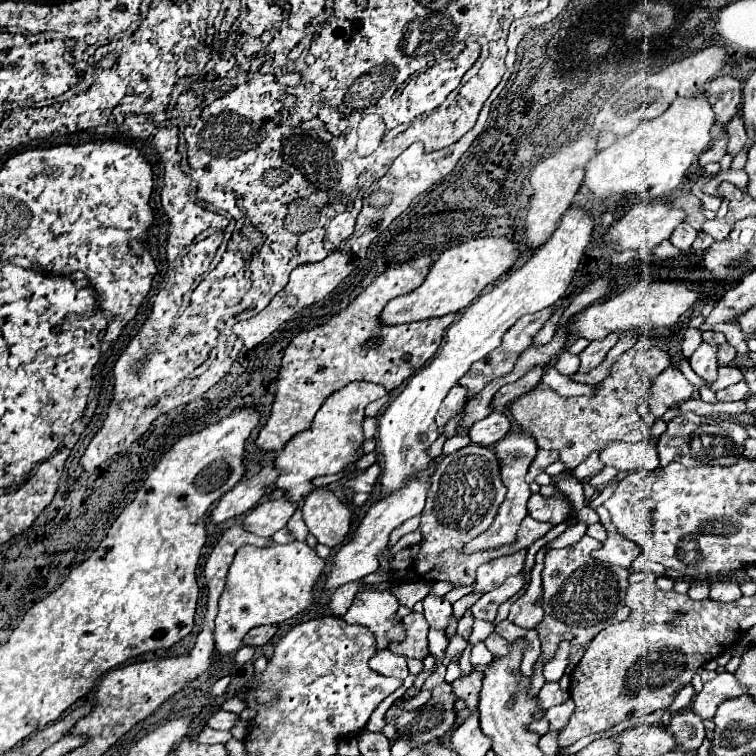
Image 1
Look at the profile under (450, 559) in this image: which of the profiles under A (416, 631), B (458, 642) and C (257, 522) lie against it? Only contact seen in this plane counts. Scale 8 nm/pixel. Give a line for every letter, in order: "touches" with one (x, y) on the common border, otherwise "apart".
A: apart
B: apart
C: apart

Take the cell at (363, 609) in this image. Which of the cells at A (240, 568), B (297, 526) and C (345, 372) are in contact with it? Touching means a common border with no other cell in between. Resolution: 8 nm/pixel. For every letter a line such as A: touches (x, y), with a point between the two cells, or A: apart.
A: apart
B: apart
C: apart

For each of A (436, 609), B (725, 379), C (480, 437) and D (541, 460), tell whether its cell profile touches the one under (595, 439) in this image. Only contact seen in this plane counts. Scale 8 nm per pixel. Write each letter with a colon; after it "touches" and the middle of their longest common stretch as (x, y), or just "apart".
A: apart
B: apart
C: touches (509, 416)
D: touches (551, 449)

